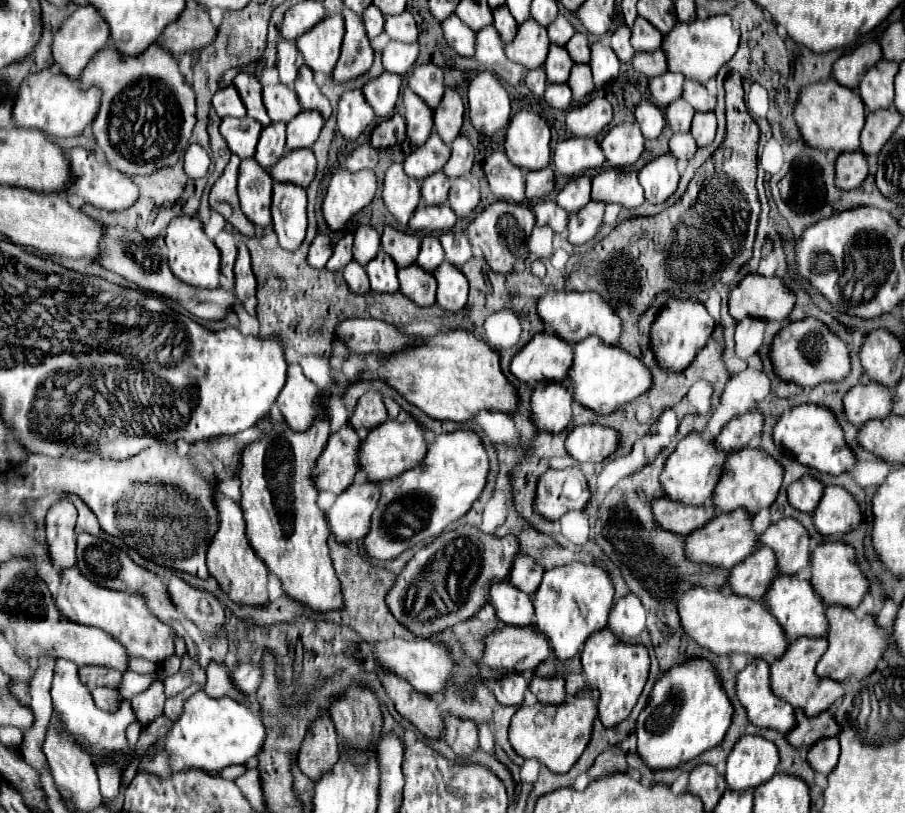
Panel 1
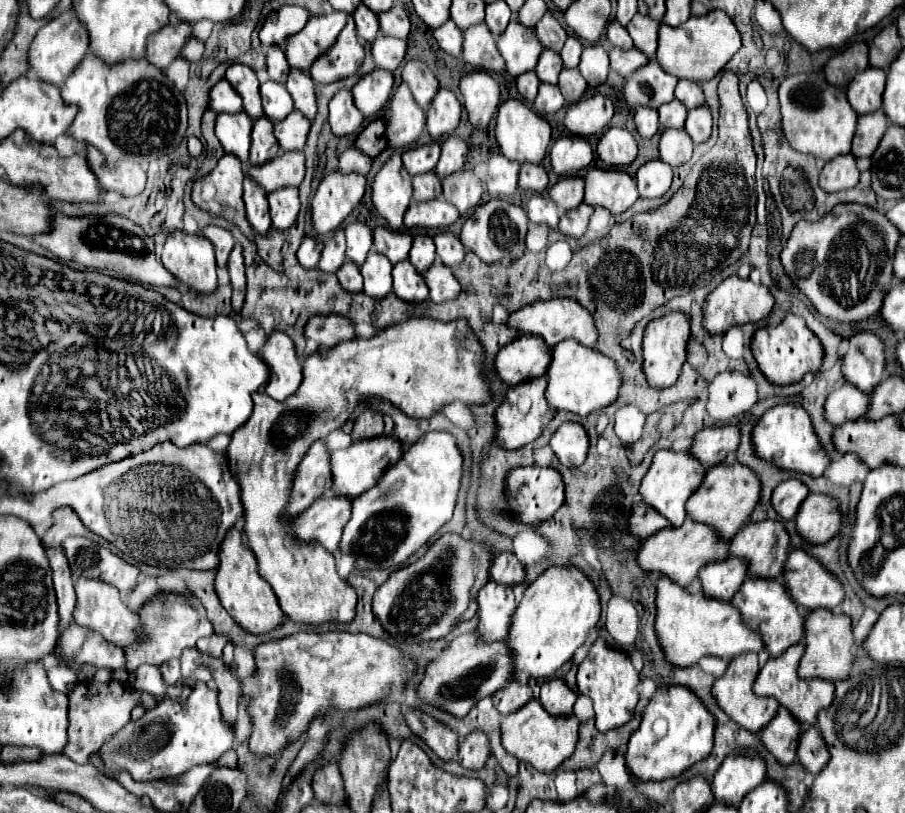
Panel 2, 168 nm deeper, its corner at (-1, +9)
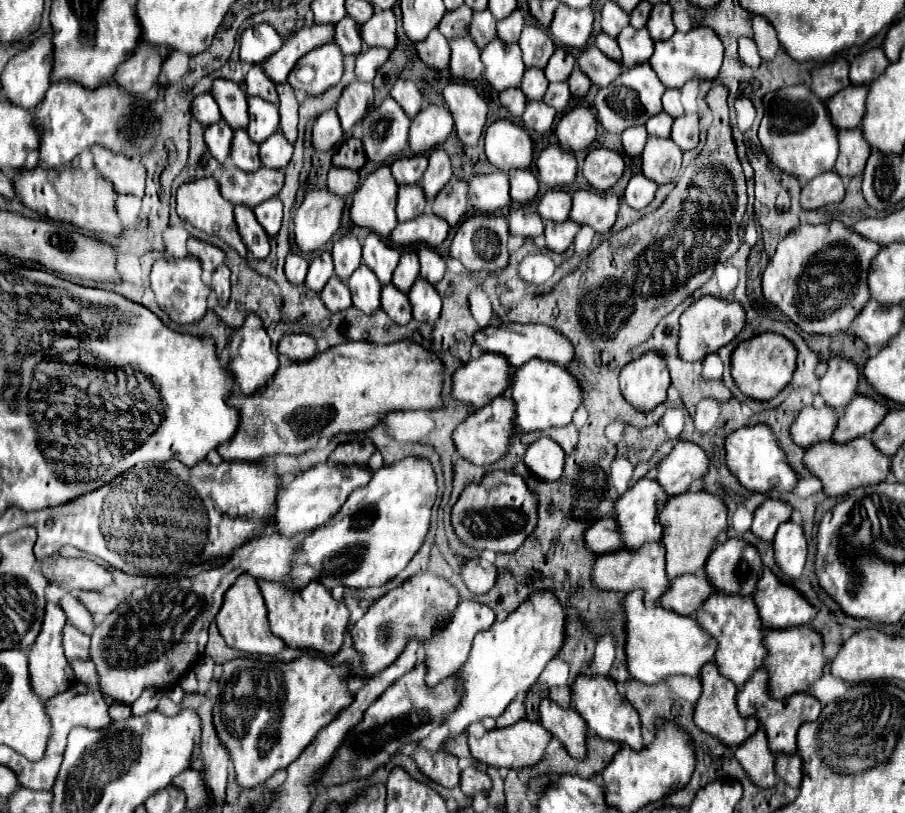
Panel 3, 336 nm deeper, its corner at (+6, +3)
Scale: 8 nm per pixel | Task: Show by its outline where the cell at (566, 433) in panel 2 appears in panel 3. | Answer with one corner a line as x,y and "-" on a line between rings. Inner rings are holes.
540,437
528,447
524,463
540,479
556,481
564,471
564,459
566,453
556,441
552,441
550,437

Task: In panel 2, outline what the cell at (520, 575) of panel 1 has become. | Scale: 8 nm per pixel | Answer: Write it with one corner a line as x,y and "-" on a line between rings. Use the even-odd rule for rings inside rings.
495,553
495,559
491,559
491,581
513,585
521,583
523,579
525,579
525,569
513,553

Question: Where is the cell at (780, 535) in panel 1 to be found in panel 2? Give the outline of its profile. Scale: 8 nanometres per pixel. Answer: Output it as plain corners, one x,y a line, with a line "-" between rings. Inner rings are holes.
779,521
749,523
741,531
737,531
735,539
731,539
729,555
747,561
747,569
751,577
759,575
761,579
777,579
783,573
783,567
789,555
789,535

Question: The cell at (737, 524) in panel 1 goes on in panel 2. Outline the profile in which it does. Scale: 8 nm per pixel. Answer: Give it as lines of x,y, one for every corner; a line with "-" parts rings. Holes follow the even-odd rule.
687,517
685,523
677,529
665,527
659,533
643,539
637,549
637,561
645,573
659,573
659,575
671,579
673,583
679,583
681,587
685,587
693,579
697,579
697,573
703,567
703,563
725,559
727,545
729,543
721,541
711,527
707,527
703,523
695,523

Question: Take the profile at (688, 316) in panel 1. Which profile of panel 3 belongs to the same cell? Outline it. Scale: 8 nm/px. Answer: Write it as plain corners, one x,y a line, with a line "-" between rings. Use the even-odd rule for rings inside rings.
646,351
620,373
620,391
624,399
640,411
650,411
664,403
668,387
670,377
664,353

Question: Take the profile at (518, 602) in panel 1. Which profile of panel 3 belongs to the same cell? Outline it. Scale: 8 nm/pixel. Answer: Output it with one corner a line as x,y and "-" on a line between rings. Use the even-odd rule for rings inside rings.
474,599
460,601
460,605
452,613
450,621
446,623
446,627
442,627
440,631
436,629
434,635
424,643
426,665
428,665
428,677
426,677
428,685
436,685
444,677
454,675
464,665
464,661
468,659
468,653
472,651
472,639
474,639
474,635
478,631
488,629
494,623
494,619
496,619
496,615
494,615
494,611
488,605
482,605
482,603
474,601

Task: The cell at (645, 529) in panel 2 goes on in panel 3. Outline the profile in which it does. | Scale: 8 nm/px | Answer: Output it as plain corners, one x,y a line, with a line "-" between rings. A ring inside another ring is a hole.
602,517
600,521
596,521
596,525
588,529
584,539
588,549
592,549
598,555
618,551
624,545
620,525
616,525
614,517

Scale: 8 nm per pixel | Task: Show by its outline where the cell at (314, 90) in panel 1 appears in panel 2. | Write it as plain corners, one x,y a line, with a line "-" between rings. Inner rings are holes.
291,69
285,87
287,87
289,95
293,97
295,109
301,111
309,121
313,121
315,115
317,115
315,83
313,83
313,79
307,73
299,71
299,69

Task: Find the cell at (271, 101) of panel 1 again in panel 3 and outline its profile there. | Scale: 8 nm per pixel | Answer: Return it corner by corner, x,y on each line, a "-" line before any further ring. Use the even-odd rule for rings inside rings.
248,97
248,113
250,113
248,135
256,143
266,141
280,127
280,115
276,113
276,105
272,105
272,111
270,111
270,107
266,111
266,105
270,105
270,103
260,97

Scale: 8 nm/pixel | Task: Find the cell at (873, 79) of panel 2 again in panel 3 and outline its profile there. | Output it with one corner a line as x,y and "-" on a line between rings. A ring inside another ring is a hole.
848,85
828,101
828,111
832,115
832,123
838,129
854,129
860,127
860,121
866,113
866,97
868,85

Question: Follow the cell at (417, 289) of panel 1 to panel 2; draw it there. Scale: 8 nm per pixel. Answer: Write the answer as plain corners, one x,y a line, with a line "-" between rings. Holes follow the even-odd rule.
401,261
393,267
393,293
405,303
423,303
429,297
423,275
417,273
409,261

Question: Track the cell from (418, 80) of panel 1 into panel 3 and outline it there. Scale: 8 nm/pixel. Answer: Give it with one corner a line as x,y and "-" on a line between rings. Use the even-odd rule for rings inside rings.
398,79
394,83
390,95
398,101
398,105
402,105
402,109
408,113
408,117
414,117
422,109
422,93
418,91
414,81

